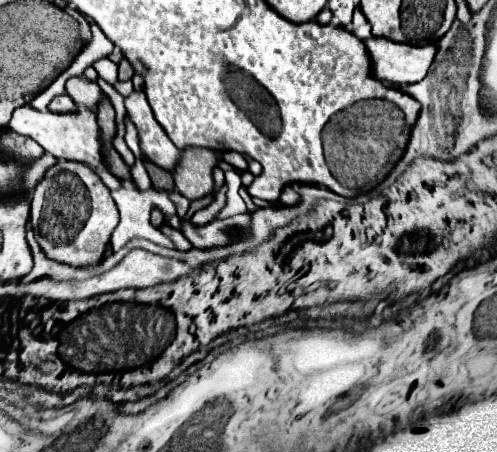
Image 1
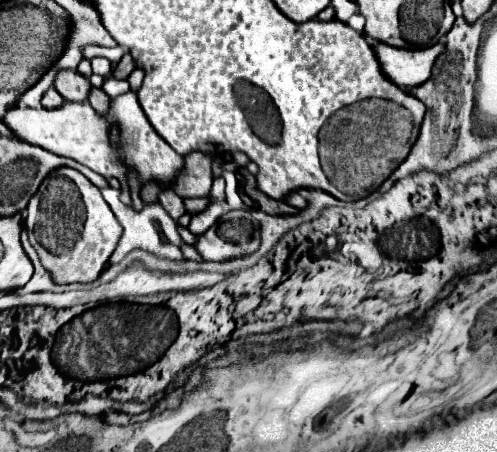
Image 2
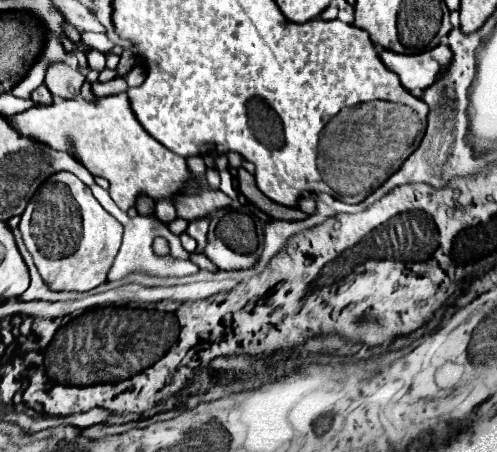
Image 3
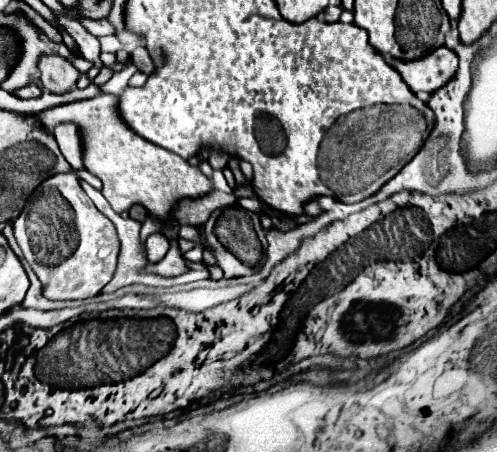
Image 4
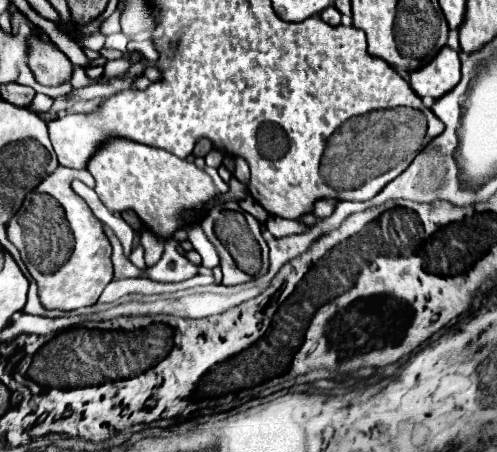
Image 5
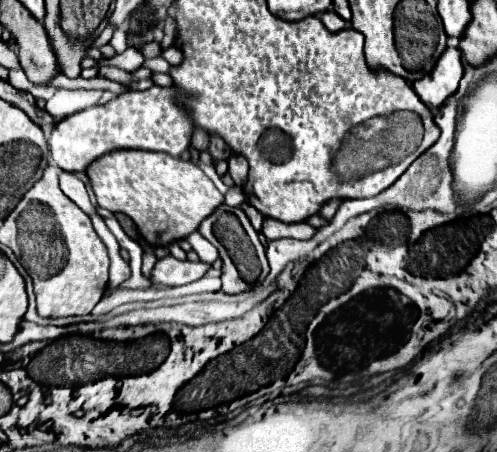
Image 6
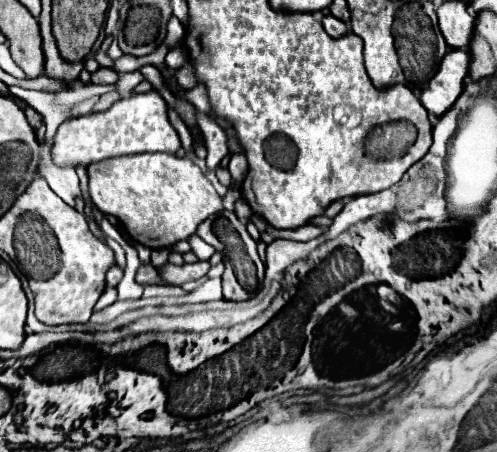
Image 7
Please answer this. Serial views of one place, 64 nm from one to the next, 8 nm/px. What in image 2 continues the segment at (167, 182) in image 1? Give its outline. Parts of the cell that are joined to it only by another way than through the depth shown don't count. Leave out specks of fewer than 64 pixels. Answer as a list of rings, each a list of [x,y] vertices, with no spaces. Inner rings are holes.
[[[148,182],[148,184],[140,190],[140,200],[146,202],[146,204],[152,204],[152,202],[158,198],[160,192],[162,192],[162,186],[160,186],[160,184],[156,184],[156,182]]]

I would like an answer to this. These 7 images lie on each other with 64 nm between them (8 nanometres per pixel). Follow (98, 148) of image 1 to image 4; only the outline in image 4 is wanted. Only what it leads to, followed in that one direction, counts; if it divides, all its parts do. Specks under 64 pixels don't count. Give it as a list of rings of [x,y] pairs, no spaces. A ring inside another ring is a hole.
[[[98,94],[90,100],[56,106],[36,114],[36,118],[50,132],[60,122],[74,122],[80,124],[80,128],[88,128],[88,152],[84,154],[84,168],[102,180],[100,192],[114,212],[140,204],[148,216],[166,222],[170,220],[170,212],[180,200],[202,198],[212,190],[212,180],[204,176],[200,168],[190,166],[174,152],[168,152],[156,144],[148,144],[134,132],[128,132],[128,128],[120,124],[120,116],[116,116],[116,96],[112,94]]]

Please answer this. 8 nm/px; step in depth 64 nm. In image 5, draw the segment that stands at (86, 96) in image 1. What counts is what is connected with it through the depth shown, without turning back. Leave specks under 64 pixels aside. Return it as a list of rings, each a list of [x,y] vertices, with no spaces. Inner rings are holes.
[[[44,34],[28,38],[28,68],[44,86],[64,84],[72,74],[72,62]]]

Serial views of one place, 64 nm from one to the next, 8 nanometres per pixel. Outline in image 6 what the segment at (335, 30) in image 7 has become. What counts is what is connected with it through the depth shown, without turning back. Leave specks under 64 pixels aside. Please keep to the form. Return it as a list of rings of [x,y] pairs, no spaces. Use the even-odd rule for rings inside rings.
[[[334,10],[324,12],[324,16],[322,16],[322,24],[324,24],[330,32],[340,32],[340,30],[346,28],[346,22],[344,22]]]

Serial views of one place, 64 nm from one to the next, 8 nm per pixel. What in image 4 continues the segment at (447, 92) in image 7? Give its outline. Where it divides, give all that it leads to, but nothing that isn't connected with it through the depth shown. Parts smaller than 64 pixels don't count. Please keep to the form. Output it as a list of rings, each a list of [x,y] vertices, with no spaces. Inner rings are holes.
[[[440,46],[424,60],[414,60],[412,64],[404,64],[402,60],[396,60],[396,70],[412,92],[434,94],[456,76],[458,56],[446,46]]]

